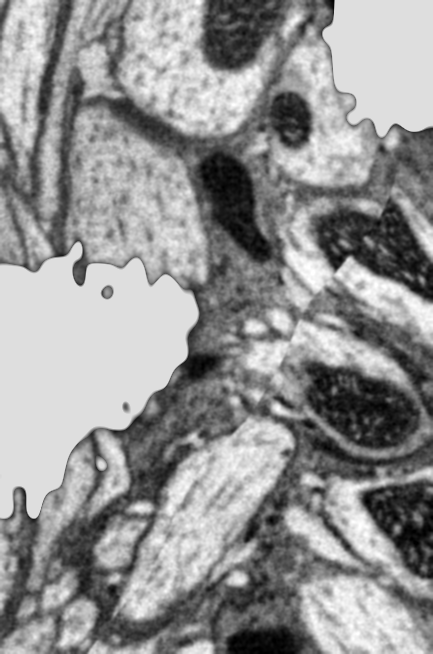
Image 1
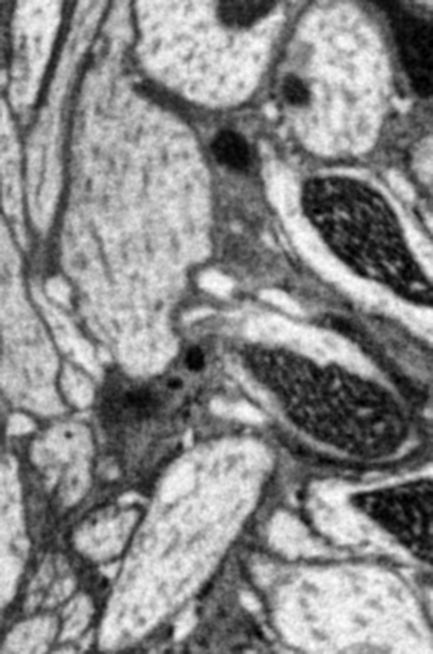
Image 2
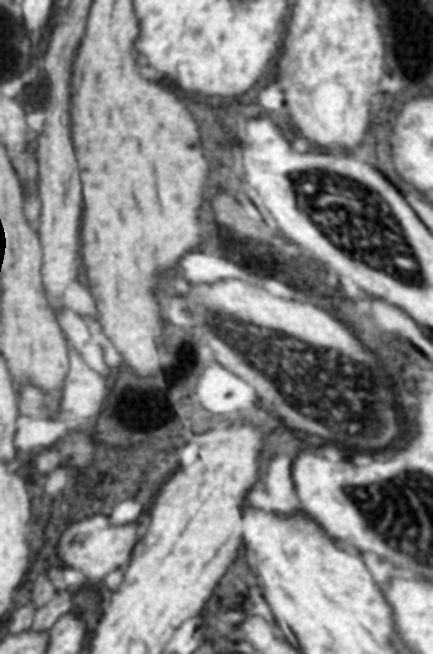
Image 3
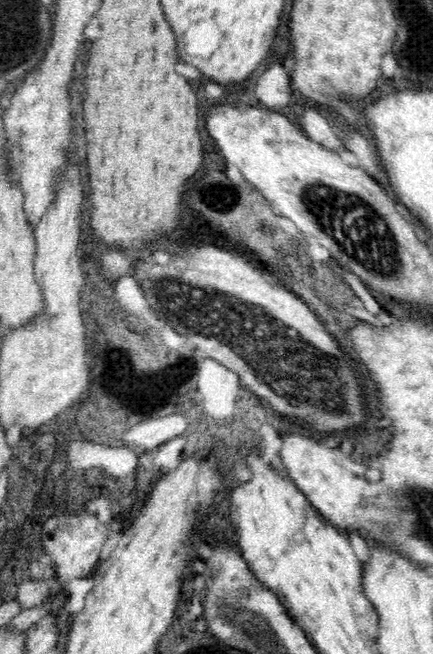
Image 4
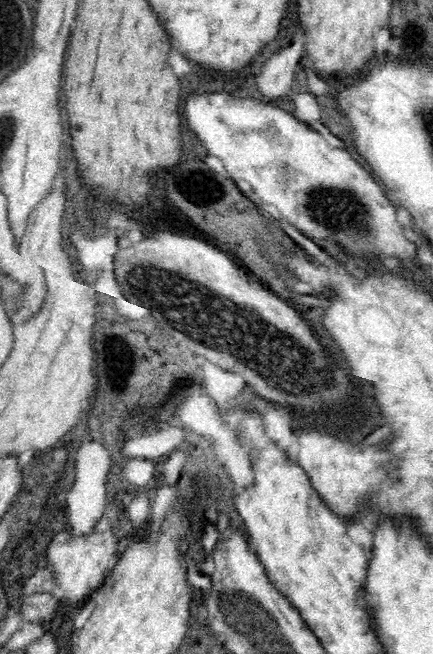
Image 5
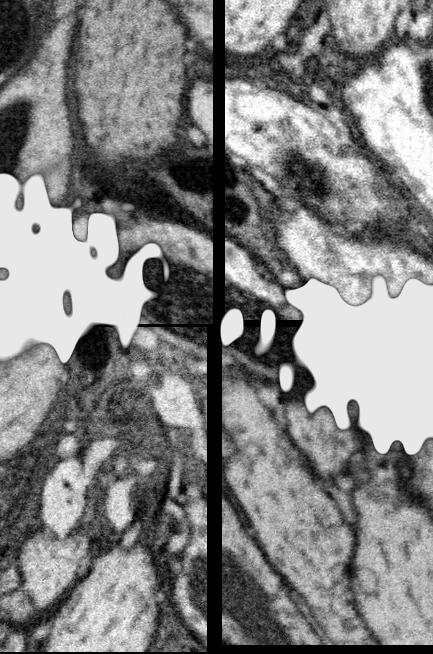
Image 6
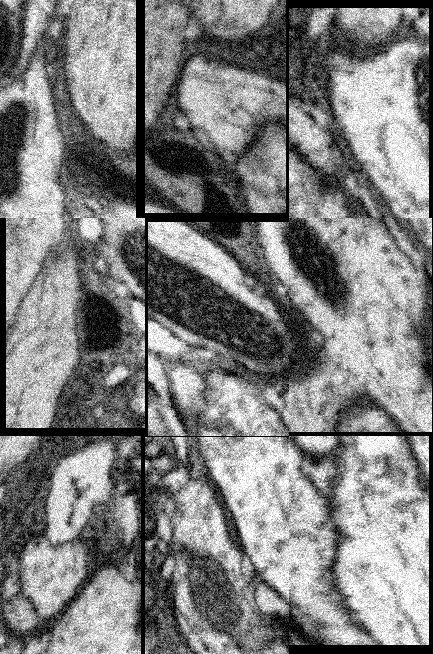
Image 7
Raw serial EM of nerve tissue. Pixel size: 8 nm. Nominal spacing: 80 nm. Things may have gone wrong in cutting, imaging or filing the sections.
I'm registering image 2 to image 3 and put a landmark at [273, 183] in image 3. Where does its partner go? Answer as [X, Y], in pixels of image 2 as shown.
[279, 188]

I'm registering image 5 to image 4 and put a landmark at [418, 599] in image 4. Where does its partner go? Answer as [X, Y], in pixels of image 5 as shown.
[432, 604]

